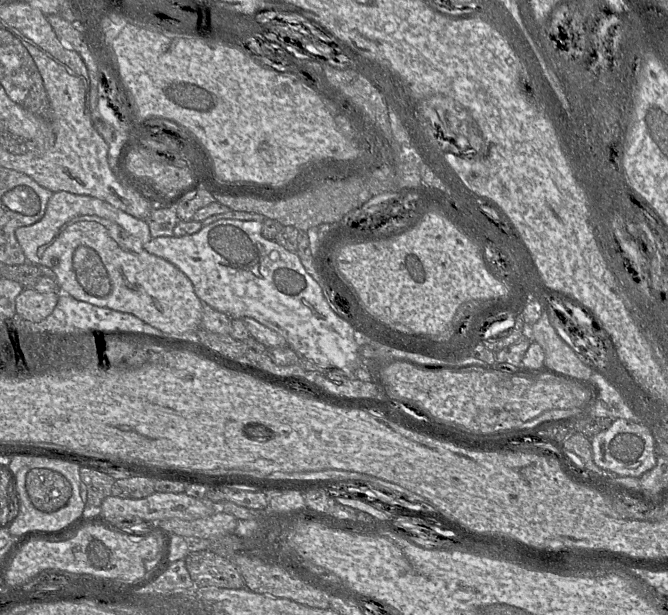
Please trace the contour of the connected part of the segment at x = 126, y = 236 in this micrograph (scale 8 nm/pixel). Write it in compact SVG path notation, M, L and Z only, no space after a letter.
M60 191L53 192L48 201L43 217L38 222L30 226L17 228L15 236L27 258L27 262L31 262L36 265L44 265L52 269L57 275L60 291L79 301L84 301L98 307L106 307L112 310L130 313L165 334L196 332L197 329L201 327L203 302L195 294L194 286L190 279L169 261L150 254L144 249L144 244L152 239L149 226L145 219L135 218L132 215L113 207L109 203L92 196Z

